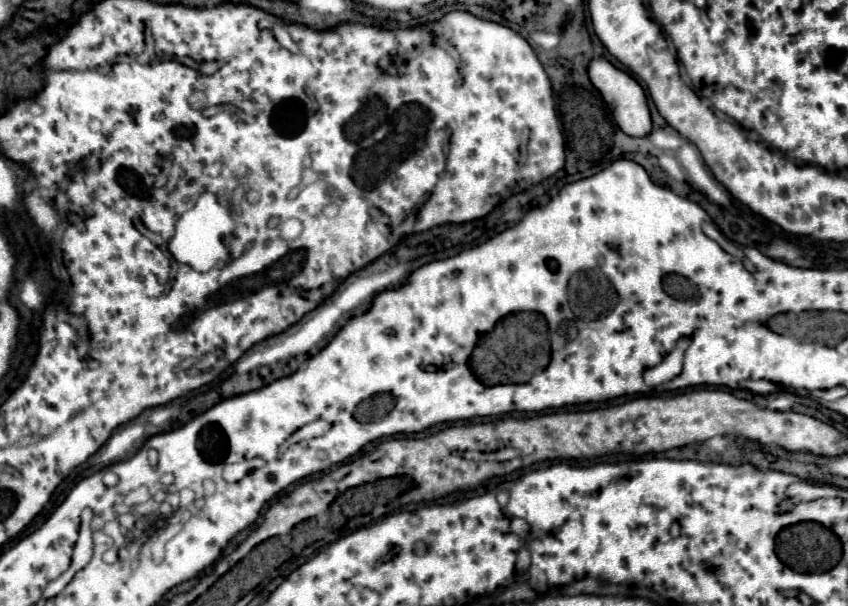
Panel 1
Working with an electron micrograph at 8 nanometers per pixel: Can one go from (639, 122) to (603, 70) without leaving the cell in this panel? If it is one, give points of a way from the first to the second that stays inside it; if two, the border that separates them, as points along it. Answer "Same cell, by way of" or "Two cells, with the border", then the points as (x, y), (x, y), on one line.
Same cell, by way of (624, 94)

